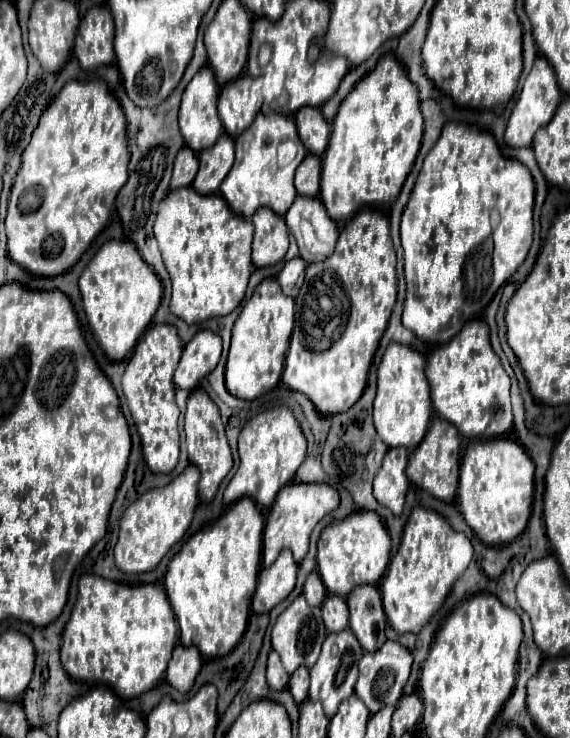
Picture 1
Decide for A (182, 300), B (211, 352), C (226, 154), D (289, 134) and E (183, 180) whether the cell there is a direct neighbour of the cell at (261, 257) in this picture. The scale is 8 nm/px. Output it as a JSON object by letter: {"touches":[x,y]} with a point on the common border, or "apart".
{"A":{"touches":[252,242]},"B":"apart","C":"apart","D":{"touches":[269,208]},"E":"apart"}

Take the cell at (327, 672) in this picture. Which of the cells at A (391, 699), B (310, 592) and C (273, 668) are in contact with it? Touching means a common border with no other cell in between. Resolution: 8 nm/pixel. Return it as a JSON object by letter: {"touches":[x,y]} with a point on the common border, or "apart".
{"A":{"touches":[357,672]},"B":"apart","C":"apart"}

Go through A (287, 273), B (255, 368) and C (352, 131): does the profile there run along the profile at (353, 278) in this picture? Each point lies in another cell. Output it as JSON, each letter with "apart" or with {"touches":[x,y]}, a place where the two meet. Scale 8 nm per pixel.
{"A":{"touches":[303,280]},"B":{"touches":[289,339]},"C":{"touches":[353,214]}}

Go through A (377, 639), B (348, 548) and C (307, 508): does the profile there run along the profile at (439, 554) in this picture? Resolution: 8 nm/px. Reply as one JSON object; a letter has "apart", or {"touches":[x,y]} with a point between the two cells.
{"A":{"touches":[382,605]},"B":{"touches":[385,571]},"C":"apart"}

